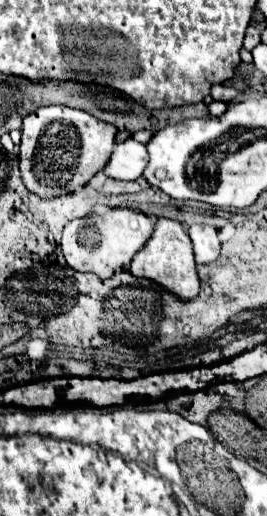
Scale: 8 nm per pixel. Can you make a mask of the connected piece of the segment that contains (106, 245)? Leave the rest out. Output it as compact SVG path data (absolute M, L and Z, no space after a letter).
M112 208L102 216L92 216L88 222L86 218L78 218L64 226L60 248L70 268L78 272L94 272L100 278L110 278L118 268L126 268L132 256L146 244L154 230L152 220L130 208Z

